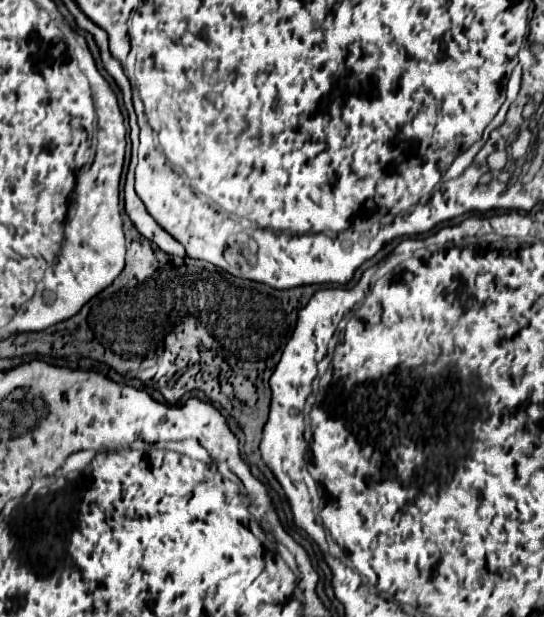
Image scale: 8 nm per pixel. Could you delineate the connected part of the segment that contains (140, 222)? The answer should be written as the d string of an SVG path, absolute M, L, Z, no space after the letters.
M129 178L125 182L125 210L129 214L129 218L133 220L135 228L151 242L155 242L155 220L149 216L145 204L139 200L139 196L133 190L133 180Z

